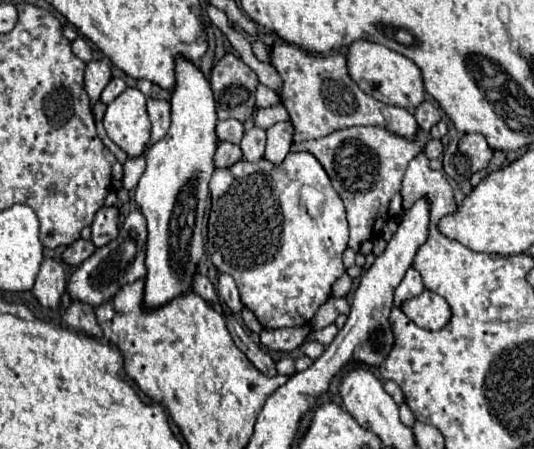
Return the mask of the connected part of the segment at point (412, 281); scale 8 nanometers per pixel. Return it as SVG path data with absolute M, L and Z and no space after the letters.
M409 269L403 277L403 281L399 283L399 287L395 289L395 307L401 307L403 301L409 301L417 295L421 295L425 291L423 283L421 283L421 275L417 275L415 269Z

